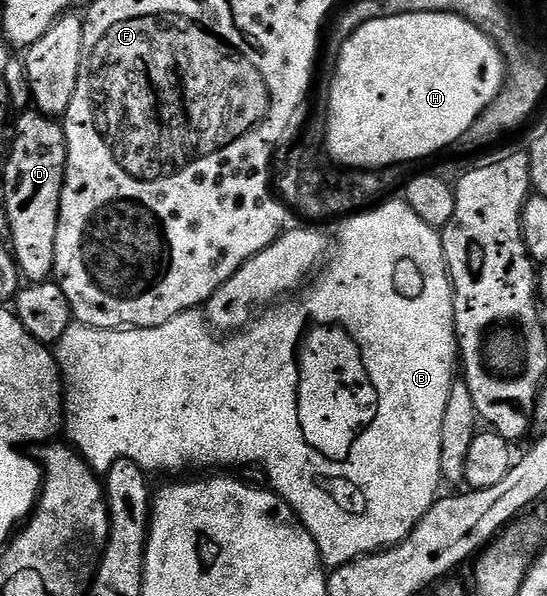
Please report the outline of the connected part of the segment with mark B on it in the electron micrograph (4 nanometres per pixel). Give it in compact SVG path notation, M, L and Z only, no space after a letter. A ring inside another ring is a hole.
M403 200L387 202L388 201L385 201L383 204L377 205L375 208L357 212L339 223L340 247L337 248L336 255L334 255L335 250L331 255L331 258L333 257L332 263L330 263L330 258L327 265L323 267L322 273L319 275L319 278L321 277L320 283L317 284L316 290L310 291L308 298L302 299L301 302L288 300L283 304L277 305L275 307L275 310L277 309L276 319L274 319L273 322L253 321L247 328L233 333L231 336L221 337L224 338L221 342L215 338L217 335L214 333L213 327L209 326L207 317L205 317L199 309L182 312L178 316L166 320L166 324L162 324L158 328L103 330L102 328L81 326L79 324L68 326L59 342L55 343L54 353L56 355L56 362L60 366L60 377L64 387L64 421L62 426L66 434L68 430L69 439L67 438L67 441L70 443L72 449L79 452L81 456L87 460L89 468L96 471L97 475L100 476L107 474L108 469L114 464L114 460L118 460L119 458L134 460L145 472L152 476L155 476L155 474L180 474L183 470L188 469L204 470L207 466L248 466L251 462L257 462L258 465L264 466L264 474L268 477L269 482L267 482L267 485L284 499L284 503L300 517L301 524L308 529L310 536L314 536L314 540L318 544L320 559L324 561L325 567L328 568L345 566L347 562L353 562L354 559L360 558L364 554L374 554L378 550L387 550L388 547L396 546L402 540L406 540L406 536L410 532L414 532L414 528L420 523L422 516L426 516L426 512L433 506L438 495L441 493L442 416L446 416L446 400L450 400L452 383L458 374L458 347L456 345L456 321L454 320L452 279L448 277L448 265L444 259L444 249L442 248L442 240L440 239L441 231L435 226L426 224L426 220L422 220L422 216L415 214L415 212L408 207L407 202Z

